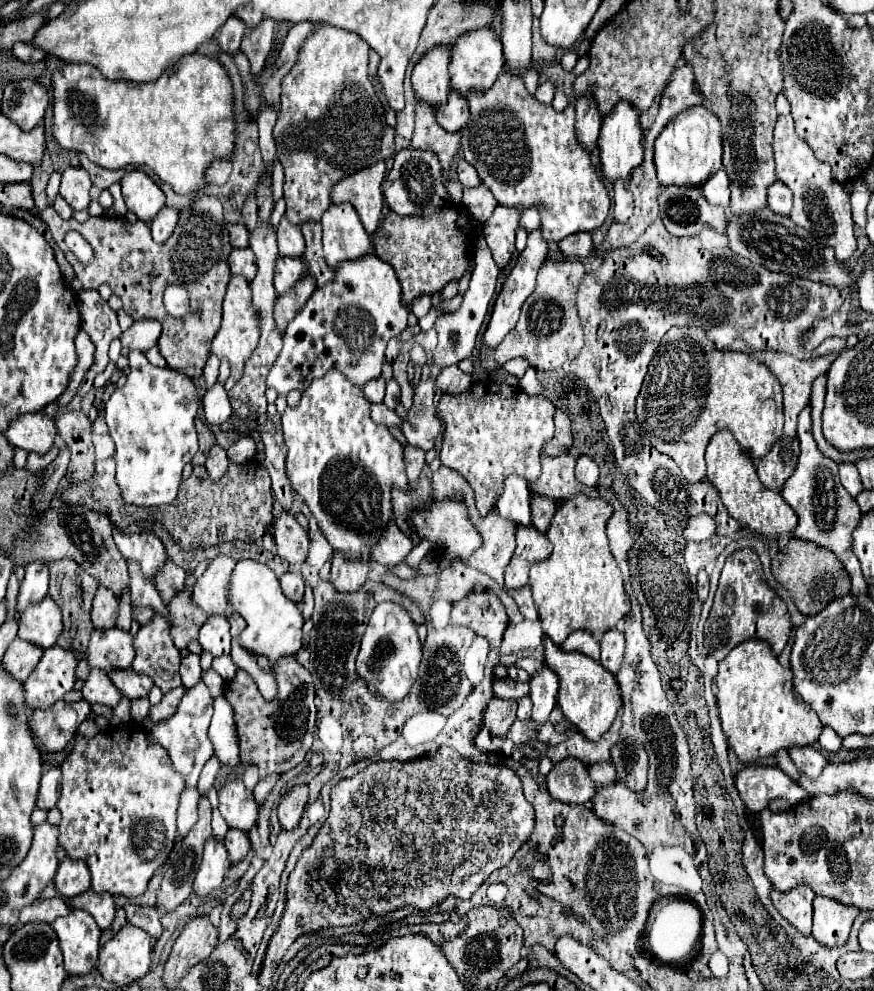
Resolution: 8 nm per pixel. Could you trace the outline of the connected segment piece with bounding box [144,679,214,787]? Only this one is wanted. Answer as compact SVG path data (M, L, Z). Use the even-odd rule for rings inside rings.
M200 679L198 685L194 685L194 689L186 689L186 693L184 693L184 697L178 705L176 715L172 715L170 719L166 719L158 725L152 725L150 719L144 719L144 725L148 727L150 741L160 743L162 747L168 749L170 759L174 763L174 769L184 775L184 781L190 787L198 783L198 777L200 777L200 771L202 771L204 763L214 753L212 741L208 737L210 717L212 717L212 695L210 695L210 689L206 687L206 683Z

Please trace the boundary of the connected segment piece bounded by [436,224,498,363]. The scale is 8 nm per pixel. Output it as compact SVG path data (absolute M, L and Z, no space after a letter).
M479 224L476 225L476 239L473 245L476 267L472 271L470 285L468 285L468 289L464 293L464 299L462 299L460 307L454 313L440 315L438 323L436 323L436 331L438 331L440 341L442 341L440 347L452 347L454 349L454 363L458 363L460 359L472 355L472 349L476 345L476 337L478 337L482 321L484 321L484 317L488 313L488 305L490 305L490 299L494 295L494 287L496 287L496 279L498 279L498 267L496 267L496 263L494 263L494 259L490 255L490 249L488 249L482 233L482 226Z

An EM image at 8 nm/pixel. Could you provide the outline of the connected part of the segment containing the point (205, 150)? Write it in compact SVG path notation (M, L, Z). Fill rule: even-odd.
M192 53L192 57L184 57L182 61L178 61L178 65L174 69L166 69L166 73L162 73L162 77L158 77L158 81L154 83L132 83L132 81L108 81L96 67L92 65L78 65L78 63L66 63L62 65L58 71L52 73L52 95L54 95L54 117L52 117L52 135L56 139L58 145L62 145L64 149L72 149L72 151L80 151L86 153L90 161L94 161L96 165L104 167L104 169L124 169L128 165L146 165L150 167L164 183L172 185L172 189L180 195L188 195L192 191L200 191L206 181L204 181L204 171L206 167L214 161L214 159L222 159L222 157L230 157L234 151L234 117L232 117L232 85L230 79L224 71L224 67L206 55L200 53Z

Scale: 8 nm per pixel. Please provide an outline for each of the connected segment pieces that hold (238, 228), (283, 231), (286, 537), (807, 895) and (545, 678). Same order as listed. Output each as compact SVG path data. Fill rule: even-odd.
M236 223L236 225L230 227L230 241L232 241L234 249L250 245L250 233L248 233L244 223Z
M282 217L278 225L278 249L280 255L296 255L296 257L300 257L304 249L304 237L300 225L290 225L286 217Z
M282 511L272 521L272 535L278 547L278 555L298 569L300 563L306 561L308 555L308 531L296 521L296 517L288 511Z
M798 885L786 893L772 889L774 907L800 931L812 931L812 899L814 891L808 885Z
M542 665L530 679L530 697L534 701L532 719L536 721L536 729L544 721L548 721L550 711L556 705L556 695L558 695L558 675L548 665Z

